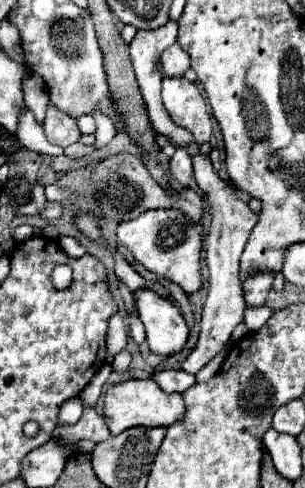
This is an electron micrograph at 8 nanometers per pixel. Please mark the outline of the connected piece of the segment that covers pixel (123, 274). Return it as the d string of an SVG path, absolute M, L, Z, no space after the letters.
M115 253L115 265L117 265L117 273L115 275L119 279L123 279L131 291L137 291L137 287L145 287L143 285L143 277L119 253Z

